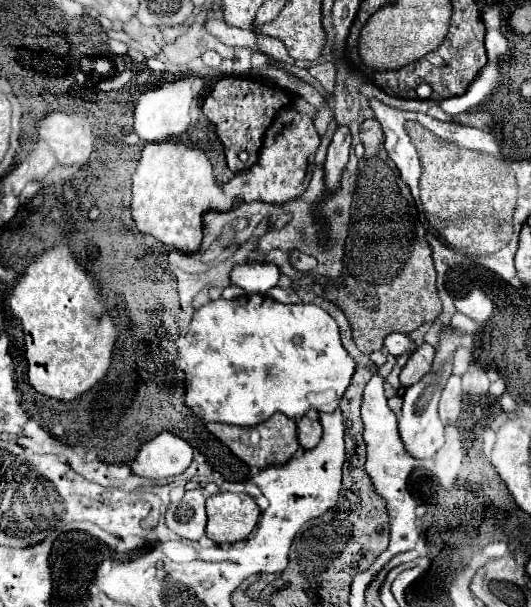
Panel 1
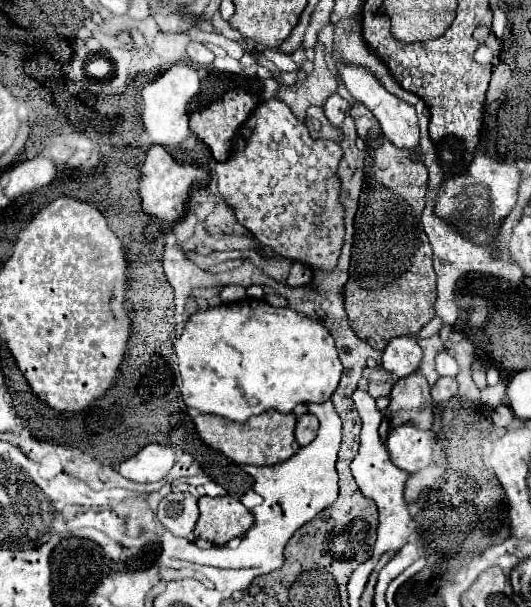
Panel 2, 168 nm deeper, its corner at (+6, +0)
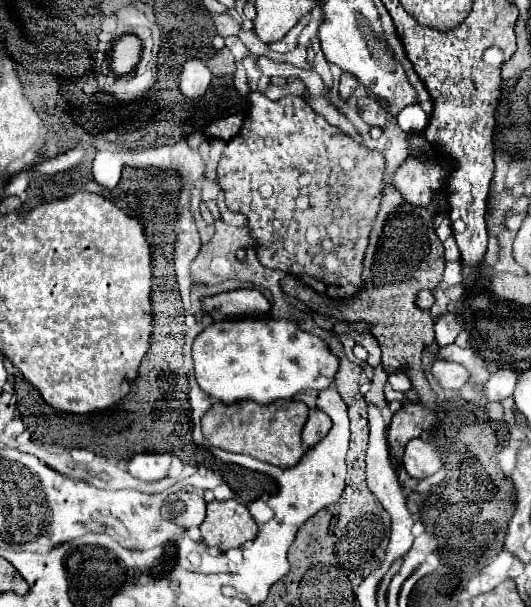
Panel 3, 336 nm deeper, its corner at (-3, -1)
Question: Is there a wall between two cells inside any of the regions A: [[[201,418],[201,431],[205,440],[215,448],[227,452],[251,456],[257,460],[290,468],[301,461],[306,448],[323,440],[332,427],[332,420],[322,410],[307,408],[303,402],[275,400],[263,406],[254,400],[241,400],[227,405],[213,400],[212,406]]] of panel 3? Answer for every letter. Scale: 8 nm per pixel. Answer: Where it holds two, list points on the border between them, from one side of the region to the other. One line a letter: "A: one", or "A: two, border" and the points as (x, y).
A: two, border (310, 410), (307, 413), (306, 421), (300, 433), (301, 442), (305, 448)

